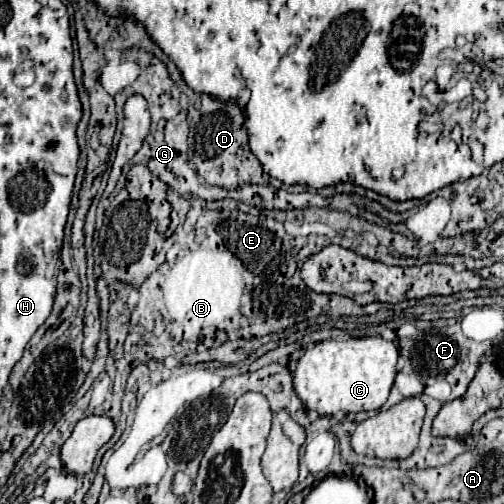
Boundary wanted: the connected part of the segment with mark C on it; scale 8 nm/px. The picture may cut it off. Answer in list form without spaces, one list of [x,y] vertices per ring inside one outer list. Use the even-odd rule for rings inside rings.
[[[359,337],[359,339],[347,339],[347,341],[321,341],[315,345],[309,345],[303,353],[303,357],[297,361],[297,369],[293,373],[293,389],[297,397],[303,401],[307,409],[317,411],[319,415],[335,415],[339,411],[343,413],[359,413],[359,411],[377,411],[389,397],[393,379],[397,375],[397,345],[393,341],[385,341],[383,337]]]

